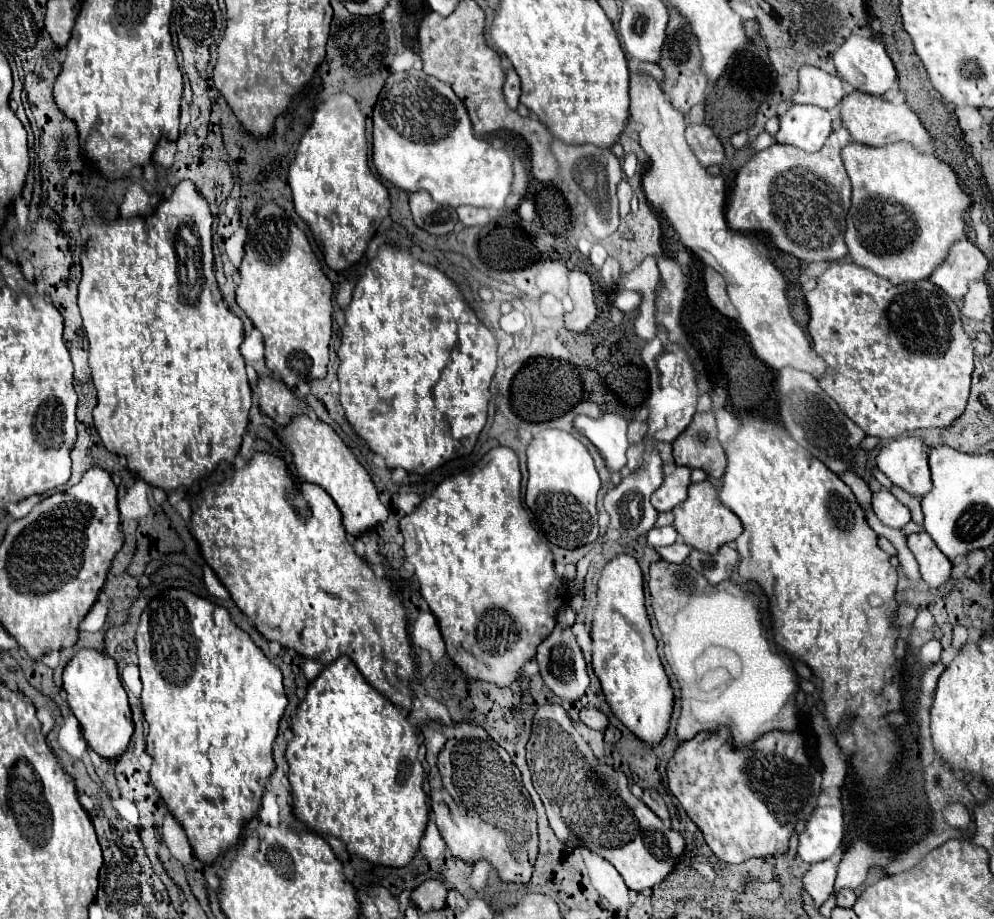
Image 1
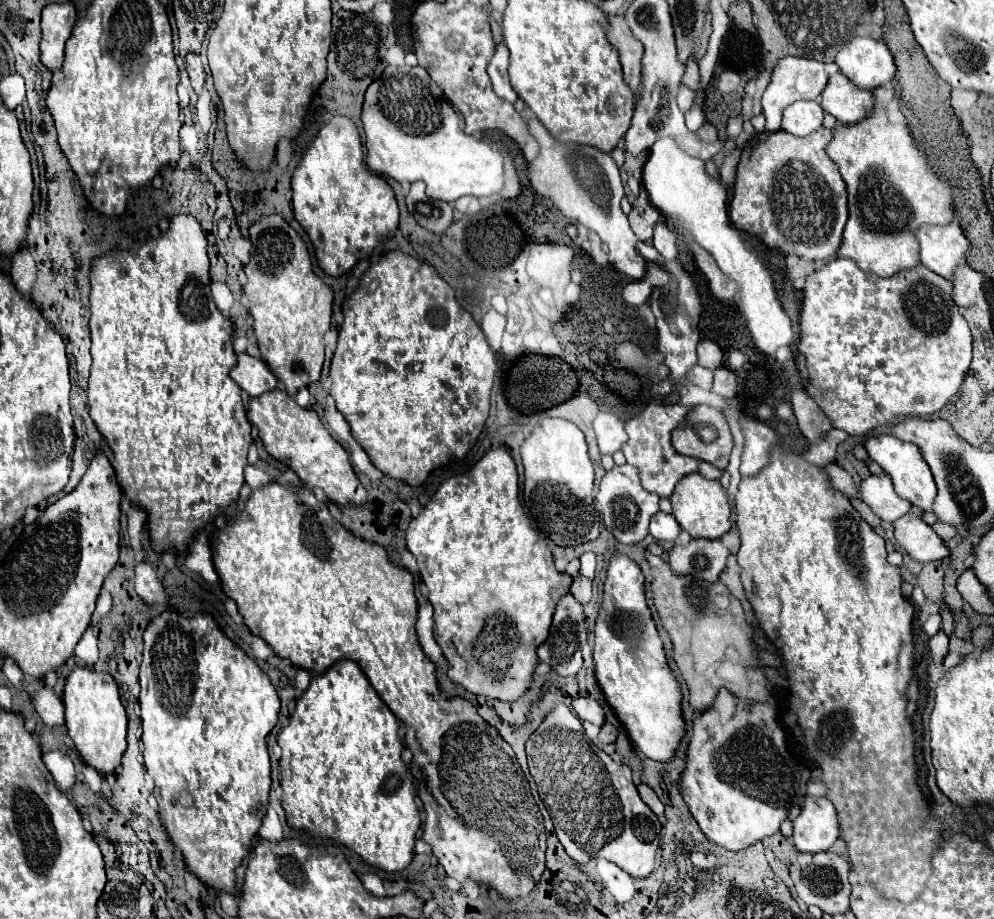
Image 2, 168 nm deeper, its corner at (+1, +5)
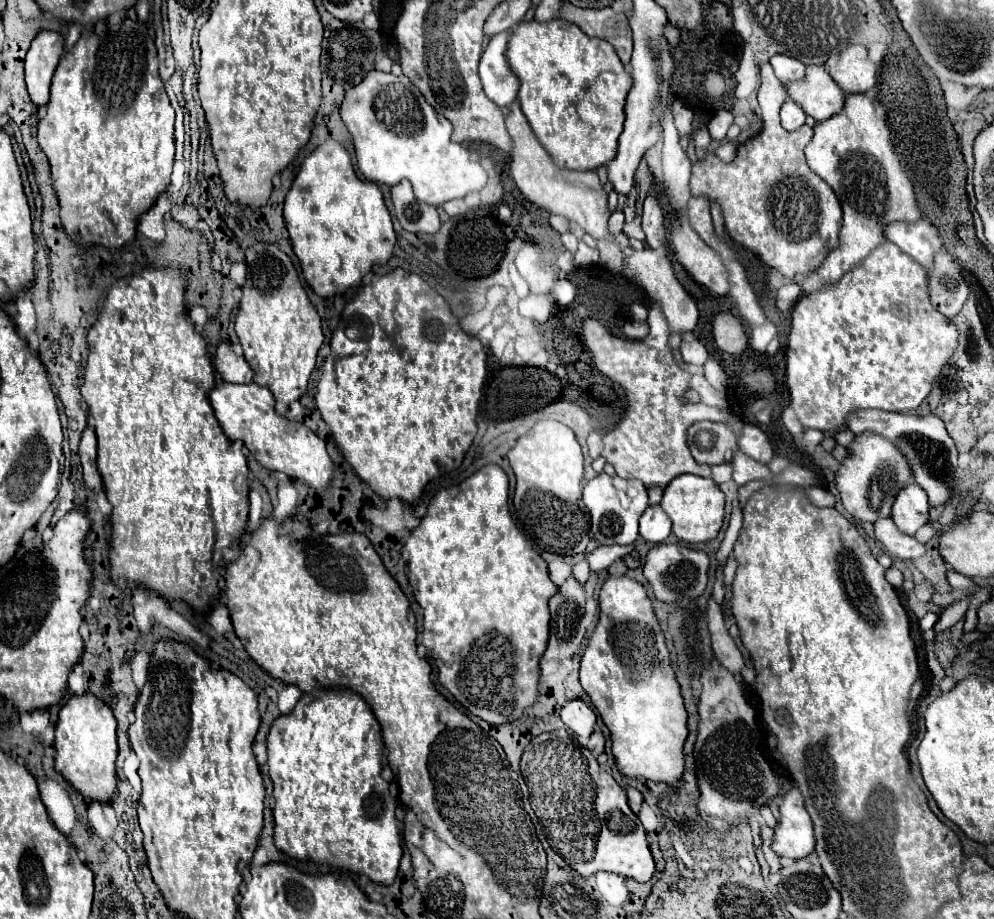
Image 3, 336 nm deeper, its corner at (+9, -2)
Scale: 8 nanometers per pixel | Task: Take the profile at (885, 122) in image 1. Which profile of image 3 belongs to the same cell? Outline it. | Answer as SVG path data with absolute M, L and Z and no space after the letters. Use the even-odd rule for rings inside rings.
M808 66L808 74L800 84L788 84L788 94L816 122L836 116L846 102L846 94L822 66Z

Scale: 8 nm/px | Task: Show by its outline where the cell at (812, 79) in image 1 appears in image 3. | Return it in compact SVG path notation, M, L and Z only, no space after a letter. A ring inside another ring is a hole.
M776 54L770 58L770 64L774 68L774 74L776 78L780 80L780 84L786 88L788 82L798 82L798 80L804 80L804 74L806 74L806 66L800 64L800 60L794 60L790 56L782 56L782 54Z

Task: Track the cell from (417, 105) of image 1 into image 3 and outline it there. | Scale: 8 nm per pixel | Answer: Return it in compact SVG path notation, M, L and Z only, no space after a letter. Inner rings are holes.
M378 70L368 72L368 76L362 80L362 84L358 84L346 92L346 98L340 106L340 116L342 116L348 132L352 134L358 170L370 182L396 186L400 180L406 178L406 180L410 180L410 184L414 188L414 196L420 202L426 202L432 206L442 206L448 200L464 198L470 192L480 192L488 182L486 170L482 168L480 162L470 158L468 148L464 148L462 144L454 144L450 140L452 124L448 120L444 120L444 116L440 116L426 102L426 98L416 90L416 86L412 86L412 82L406 76L384 74Z

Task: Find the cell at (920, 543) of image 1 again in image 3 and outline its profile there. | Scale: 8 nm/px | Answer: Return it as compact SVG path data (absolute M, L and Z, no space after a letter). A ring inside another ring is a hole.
M892 518L876 520L874 522L874 534L882 542L886 552L894 558L916 560L916 558L922 558L926 554L926 546L920 544L914 536L900 532Z

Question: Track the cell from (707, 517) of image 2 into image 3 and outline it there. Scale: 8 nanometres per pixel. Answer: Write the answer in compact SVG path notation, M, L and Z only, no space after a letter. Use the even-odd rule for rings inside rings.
M694 474L676 476L676 480L672 480L664 490L660 506L672 520L672 532L688 544L714 540L724 522L724 494L710 478L700 478Z

